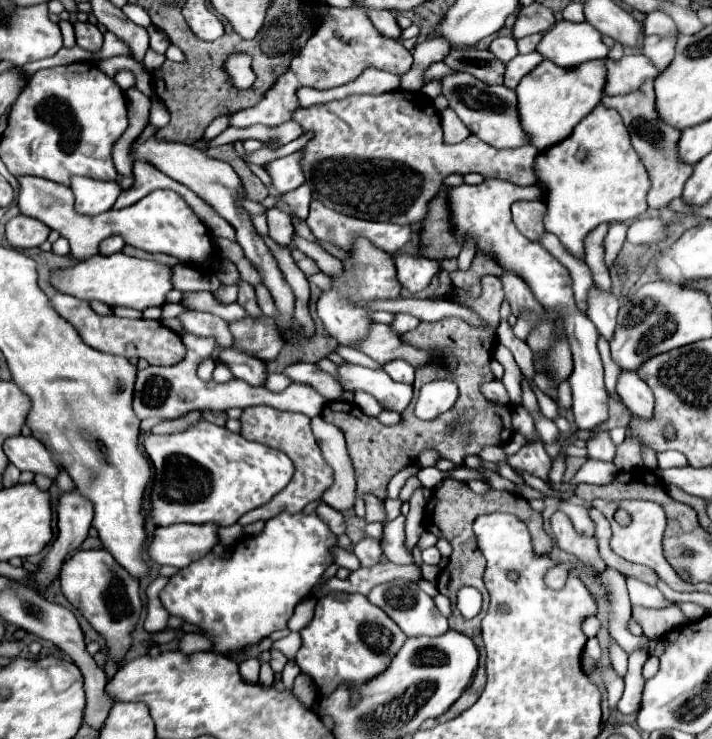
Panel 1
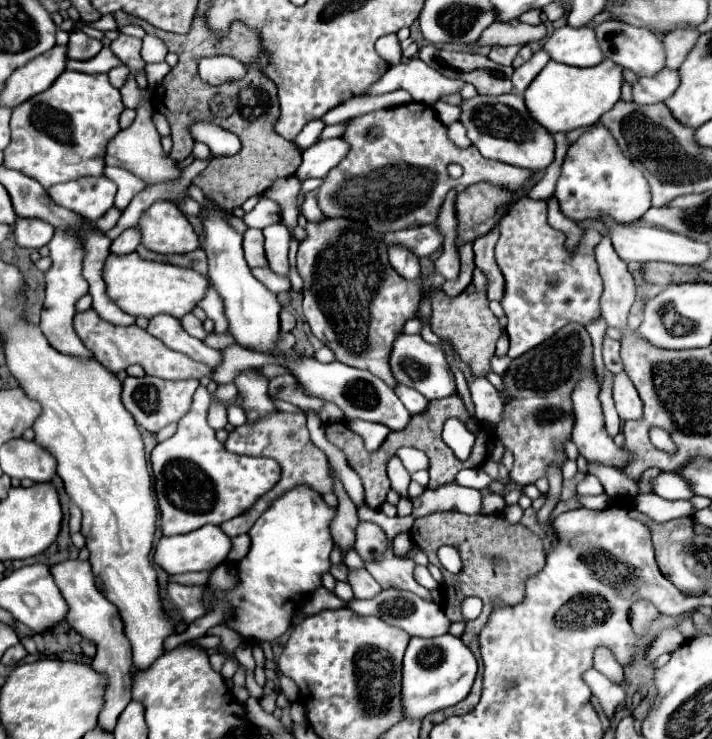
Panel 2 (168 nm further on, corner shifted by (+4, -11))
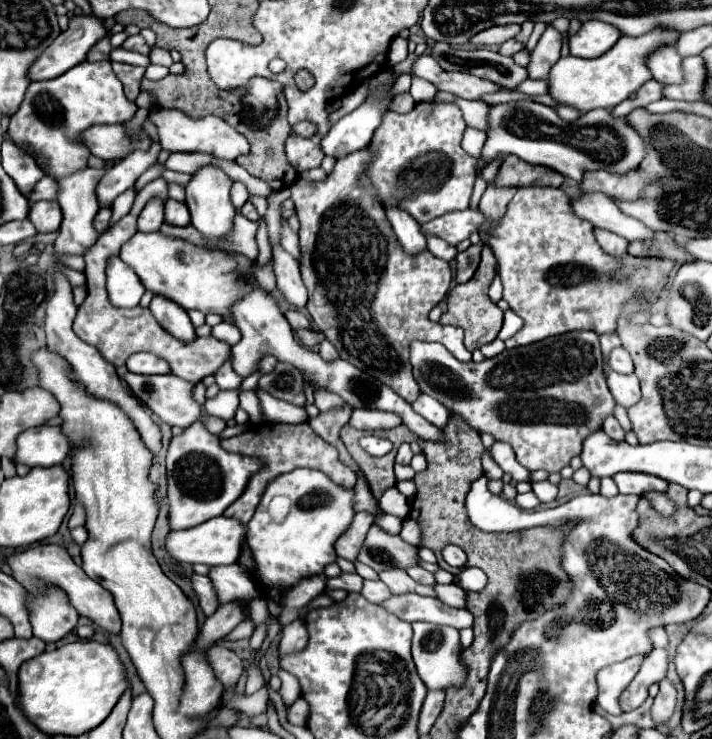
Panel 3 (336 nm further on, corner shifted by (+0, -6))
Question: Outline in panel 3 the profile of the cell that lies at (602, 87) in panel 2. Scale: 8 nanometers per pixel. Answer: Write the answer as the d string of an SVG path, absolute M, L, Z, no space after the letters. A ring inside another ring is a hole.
M655 29L641 37L623 35L611 51L597 59L579 59L579 57L561 57L555 67L549 71L549 95L557 105L573 107L581 113L593 109L613 109L621 101L625 101L631 93L635 93L647 79L651 79L649 69L645 67L645 57L661 45L675 43L677 33L667 29Z

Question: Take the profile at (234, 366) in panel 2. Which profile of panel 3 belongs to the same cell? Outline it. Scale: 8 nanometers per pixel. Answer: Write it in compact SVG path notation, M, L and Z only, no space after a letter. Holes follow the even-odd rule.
M231 357L227 359L227 363L223 367L219 367L219 371L215 373L215 379L221 389L239 389L241 381L243 381L243 379L239 379L239 375L235 375L235 369L231 367Z

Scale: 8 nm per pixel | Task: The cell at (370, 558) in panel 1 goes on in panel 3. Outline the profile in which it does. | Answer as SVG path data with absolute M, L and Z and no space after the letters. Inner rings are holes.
M377 579L377 581L365 581L365 583L363 583L363 589L361 589L361 595L363 595L367 601L379 605L381 601L385 601L385 599L391 597L391 591L389 591L389 587L387 587L383 581Z

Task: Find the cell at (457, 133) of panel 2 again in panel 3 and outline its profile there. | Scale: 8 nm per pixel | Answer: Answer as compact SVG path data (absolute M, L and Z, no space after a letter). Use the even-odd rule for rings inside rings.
M467 127L465 137L463 137L463 149L467 149L471 155L479 155L483 143L485 143L485 131L475 129L475 127Z

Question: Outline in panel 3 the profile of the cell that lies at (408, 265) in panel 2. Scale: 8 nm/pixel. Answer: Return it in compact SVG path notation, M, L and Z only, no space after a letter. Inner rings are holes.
M393 207L391 211L387 211L387 219L391 221L393 231L405 253L419 255L419 253L427 251L427 241L419 231L419 223L415 223L415 219L411 219L411 215Z

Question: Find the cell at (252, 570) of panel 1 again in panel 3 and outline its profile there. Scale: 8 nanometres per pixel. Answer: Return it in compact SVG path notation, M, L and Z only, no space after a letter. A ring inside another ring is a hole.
M295 469L291 473L279 475L269 483L253 519L247 523L247 543L255 561L255 577L267 589L275 589L279 593L291 589L301 579L323 573L325 565L335 563L333 543L337 537L349 527L353 519L353 489L343 489L327 479L325 473L315 469Z

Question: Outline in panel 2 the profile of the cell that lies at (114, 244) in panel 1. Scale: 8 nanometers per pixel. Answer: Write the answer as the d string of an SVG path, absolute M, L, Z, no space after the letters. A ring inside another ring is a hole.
M135 226L135 228L129 228L125 230L113 244L111 244L111 252L113 254L129 254L129 252L135 252L135 248L141 244L141 230Z

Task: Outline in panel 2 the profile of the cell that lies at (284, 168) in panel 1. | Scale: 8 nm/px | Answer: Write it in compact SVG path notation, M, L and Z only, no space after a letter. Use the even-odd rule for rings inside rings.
M343 138L315 142L311 148L303 150L303 162L299 166L299 172L295 172L295 176L299 180L327 176L327 172L331 172L347 156L349 148L351 146Z

